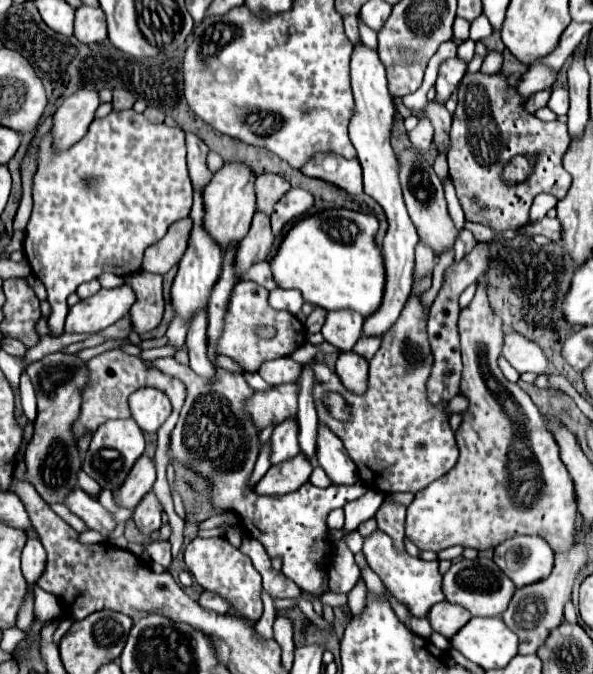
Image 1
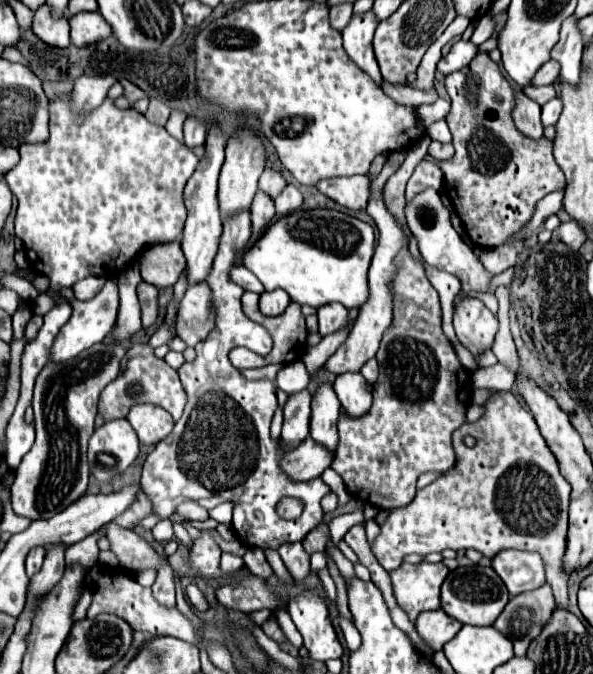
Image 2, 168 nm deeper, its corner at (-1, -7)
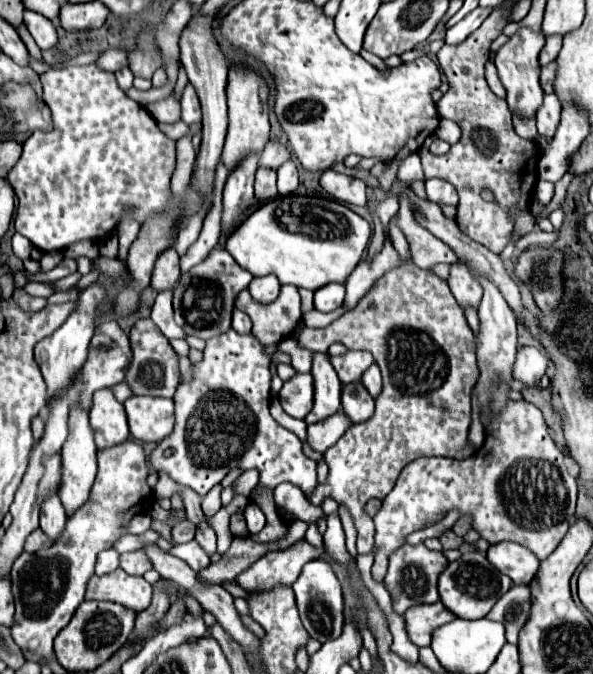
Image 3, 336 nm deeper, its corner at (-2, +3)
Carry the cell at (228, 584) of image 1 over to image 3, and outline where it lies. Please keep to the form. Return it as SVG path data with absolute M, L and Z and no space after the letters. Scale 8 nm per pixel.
M222 484L214 486L214 490L210 490L210 494L206 494L206 496L202 498L202 510L204 510L204 514L206 514L206 520L222 508L220 492L222 492Z

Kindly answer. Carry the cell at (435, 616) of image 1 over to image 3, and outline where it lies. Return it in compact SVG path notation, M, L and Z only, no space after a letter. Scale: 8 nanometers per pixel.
M442 602L436 604L418 604L404 614L408 638L416 646L430 646L432 630L454 620L454 614L444 608Z

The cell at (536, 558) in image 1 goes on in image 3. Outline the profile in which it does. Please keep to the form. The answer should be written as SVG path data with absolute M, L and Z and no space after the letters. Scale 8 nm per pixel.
M498 542L488 548L490 564L510 576L514 584L528 584L540 566L540 560L516 542Z

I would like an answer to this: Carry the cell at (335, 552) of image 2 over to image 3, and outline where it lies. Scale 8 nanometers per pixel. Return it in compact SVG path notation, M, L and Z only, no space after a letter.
M282 482L274 488L274 502L276 506L286 508L288 514L294 514L294 518L304 520L304 522L316 522L318 518L324 516L320 506L312 506L302 490L290 482Z

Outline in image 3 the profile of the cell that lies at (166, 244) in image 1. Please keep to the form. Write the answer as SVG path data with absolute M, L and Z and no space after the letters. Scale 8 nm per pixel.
M168 248L166 252L162 252L156 260L154 272L152 272L152 290L156 292L166 292L172 290L176 286L180 278L180 264L178 264L178 254L174 248Z

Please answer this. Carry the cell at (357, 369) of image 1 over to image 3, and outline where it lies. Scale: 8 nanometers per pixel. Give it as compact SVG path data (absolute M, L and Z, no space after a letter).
M360 382L348 384L342 390L342 408L354 424L360 424L374 416L374 398L370 398L368 390Z

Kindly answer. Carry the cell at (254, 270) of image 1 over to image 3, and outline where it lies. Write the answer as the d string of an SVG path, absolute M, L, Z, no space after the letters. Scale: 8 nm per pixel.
M218 244L214 250L210 250L210 254L200 264L196 264L194 268L190 268L180 276L180 282L174 288L174 300L172 300L176 324L184 328L188 336L196 336L202 340L224 334L226 330L230 330L230 324L232 324L236 294L248 288L252 278L254 276L248 270L240 268L234 262L234 258L226 254L226 250Z

